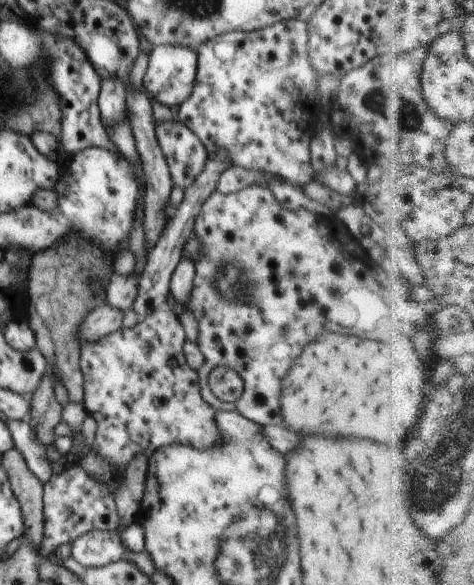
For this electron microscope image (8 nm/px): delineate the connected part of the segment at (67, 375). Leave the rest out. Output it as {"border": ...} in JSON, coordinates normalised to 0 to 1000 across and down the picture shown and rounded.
{"border":[[[150,398],[141,412],[129,412],[108,426],[74,432],[61,467],[65,467],[59,480],[65,535],[59,554],[72,566],[76,593],[99,617],[99,627],[82,662],[63,677],[59,718],[76,750],[99,768],[103,761],[114,759],[120,749],[116,732],[131,720],[133,694],[118,684],[116,653],[124,651],[141,665],[150,687],[177,682],[165,568],[198,525],[222,518],[224,494],[232,474],[243,467],[241,444],[226,446],[226,439],[209,432],[205,419],[192,419],[192,412],[167,412],[167,405]]]}

